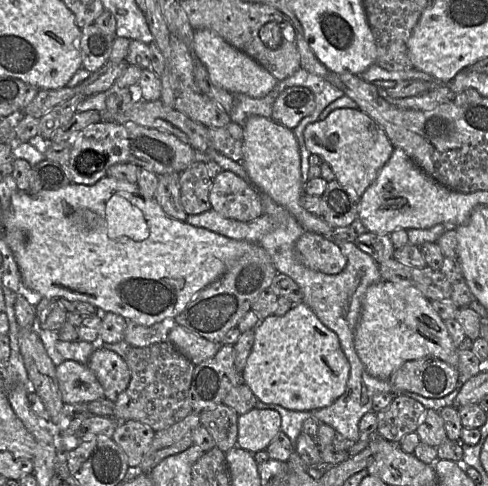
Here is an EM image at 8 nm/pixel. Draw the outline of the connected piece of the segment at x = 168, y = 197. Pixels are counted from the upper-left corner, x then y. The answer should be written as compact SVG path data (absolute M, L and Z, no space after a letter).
M179 173L159 175L155 200L169 217L185 222L187 214L181 204Z

